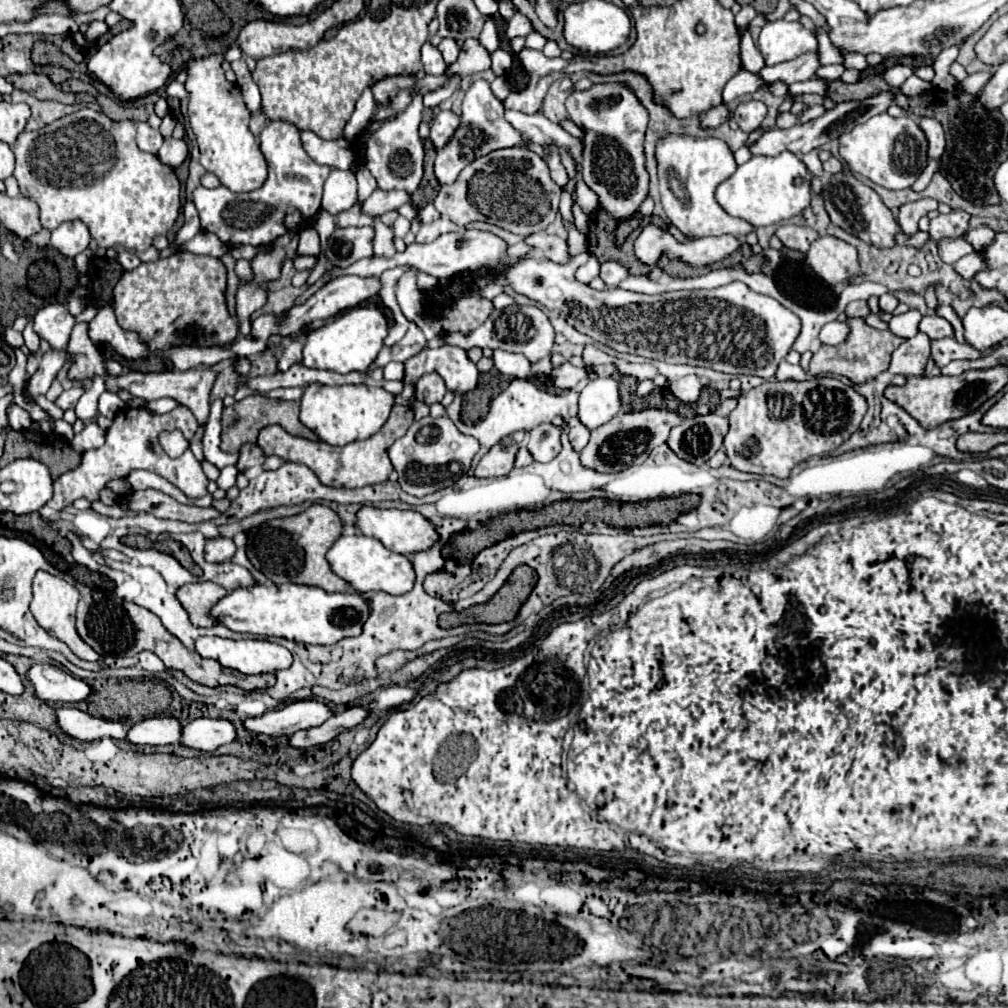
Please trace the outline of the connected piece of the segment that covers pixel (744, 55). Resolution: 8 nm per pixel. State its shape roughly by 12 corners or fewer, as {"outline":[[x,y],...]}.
{"outline":[[748,30],[741,34],[740,58],[748,72],[760,72],[762,54]]}

